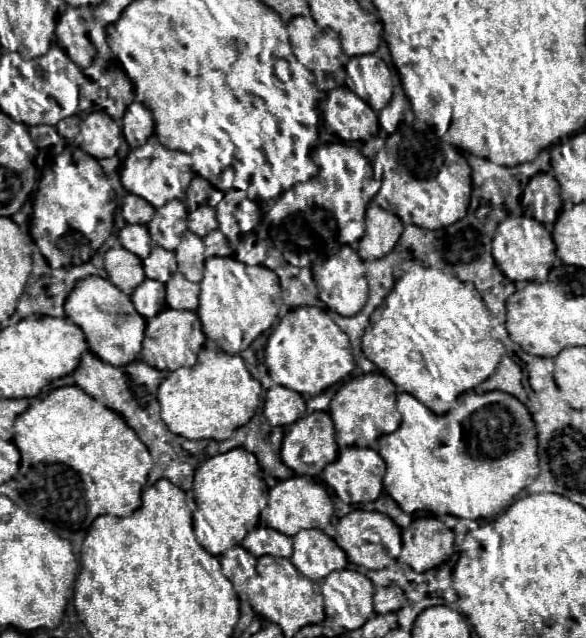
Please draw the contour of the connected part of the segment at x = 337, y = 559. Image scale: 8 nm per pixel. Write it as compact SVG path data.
M301 530L293 540L295 544L289 562L293 562L309 580L323 580L327 574L341 570L347 564L345 552L321 530Z

